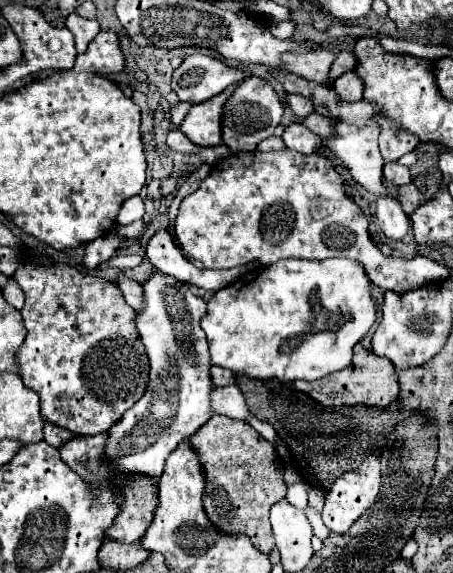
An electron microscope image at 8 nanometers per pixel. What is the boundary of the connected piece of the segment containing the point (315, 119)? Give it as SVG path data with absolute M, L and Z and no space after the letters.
M313 112L313 114L309 114L307 118L295 118L295 122L303 122L311 132L315 132L321 140L327 140L329 136L333 138L335 134L333 134L333 128L331 128L331 120L329 118L325 118L325 116L321 116L321 114L317 114L317 112Z

